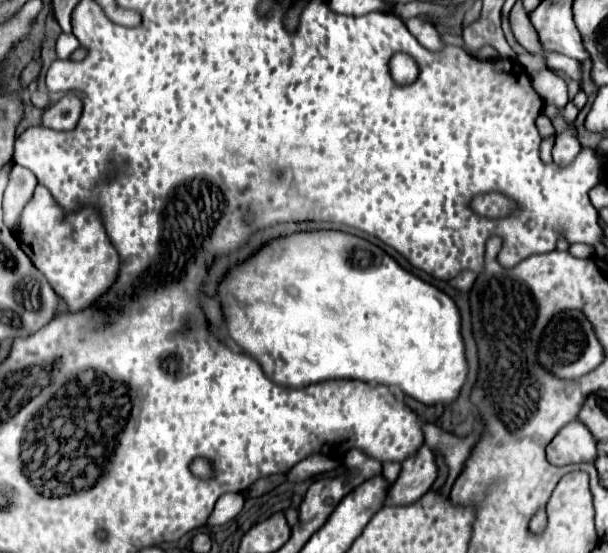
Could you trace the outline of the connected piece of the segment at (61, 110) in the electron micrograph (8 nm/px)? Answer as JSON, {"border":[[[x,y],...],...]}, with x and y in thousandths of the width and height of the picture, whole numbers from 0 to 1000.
{"border":[[[117,166],[107,170],[94,188],[81,192],[71,206],[71,228],[87,235],[120,235],[130,221],[130,203],[137,199],[133,181]]]}

